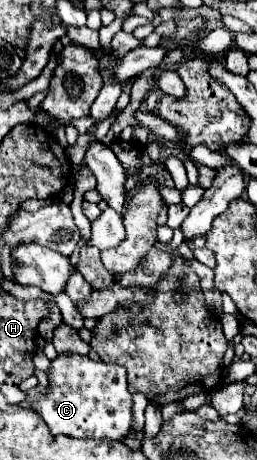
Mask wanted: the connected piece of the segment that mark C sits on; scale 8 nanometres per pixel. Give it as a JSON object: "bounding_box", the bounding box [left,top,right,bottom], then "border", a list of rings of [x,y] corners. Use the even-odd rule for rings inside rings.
{"bounding_box":[32,356,132,440],"border":[[[58,356],[52,362],[50,368],[50,392],[46,398],[38,400],[32,410],[36,410],[42,420],[48,424],[50,432],[66,434],[74,438],[110,438],[110,440],[122,440],[132,430],[132,394],[128,392],[126,384],[126,370],[122,366],[106,364],[106,362],[94,362],[90,358],[82,356]]]}

